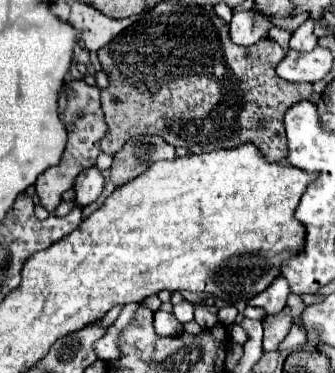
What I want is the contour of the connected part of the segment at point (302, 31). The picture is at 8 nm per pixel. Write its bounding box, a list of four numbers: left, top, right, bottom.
[290,18,318,52]

